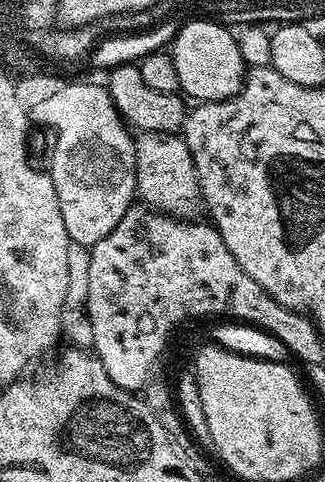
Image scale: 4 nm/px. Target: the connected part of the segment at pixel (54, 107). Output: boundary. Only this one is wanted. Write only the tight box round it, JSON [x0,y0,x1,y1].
[31,81,136,247]

